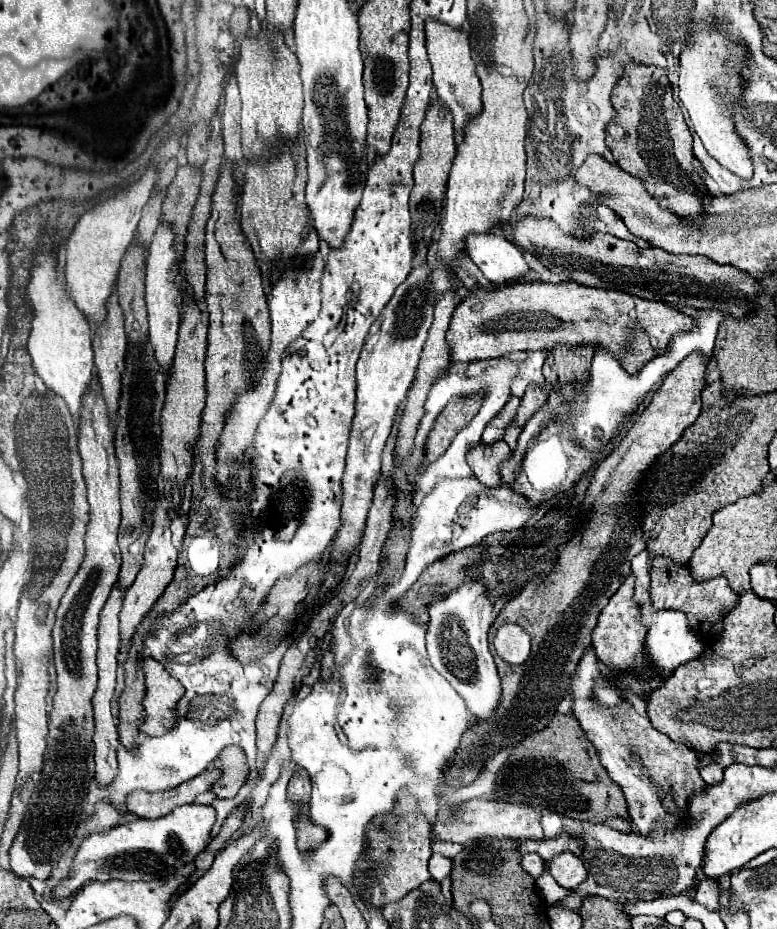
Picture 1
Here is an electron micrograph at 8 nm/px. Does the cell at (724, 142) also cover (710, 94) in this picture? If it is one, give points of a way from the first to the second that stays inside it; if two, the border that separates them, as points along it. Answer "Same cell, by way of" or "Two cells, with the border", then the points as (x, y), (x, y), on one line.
Same cell, by way of (721, 136)

